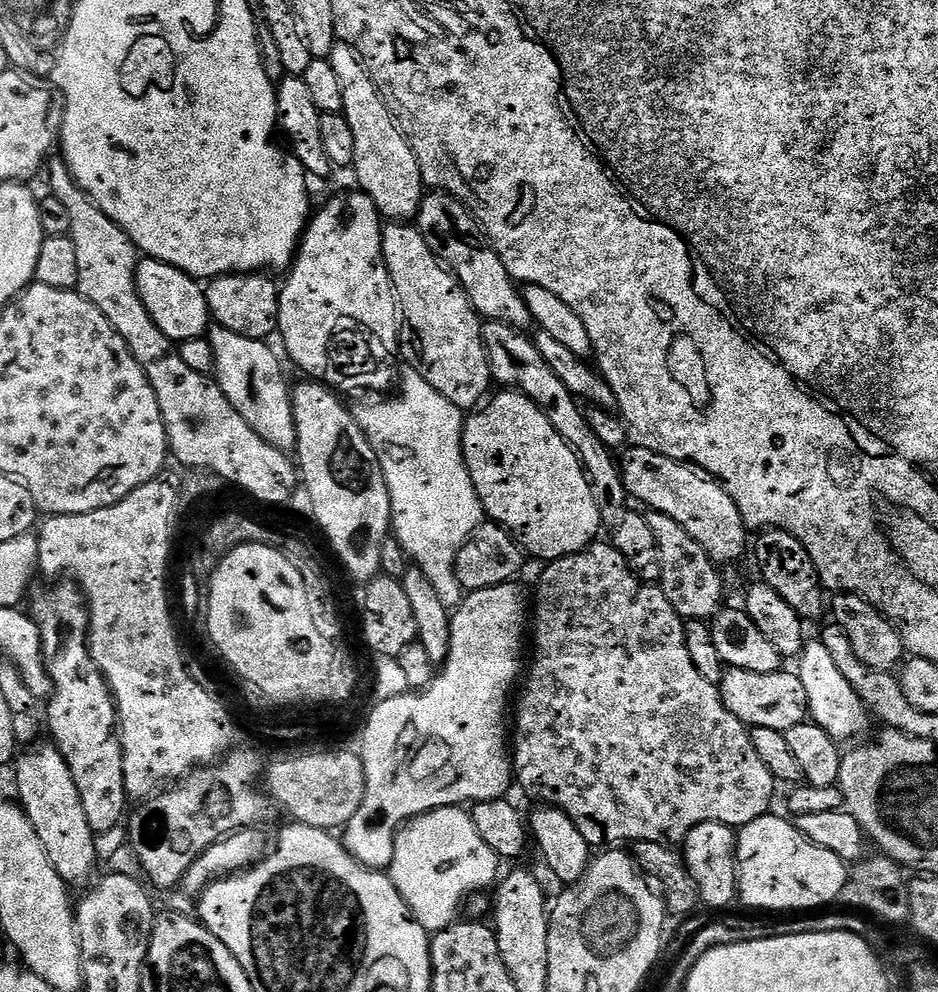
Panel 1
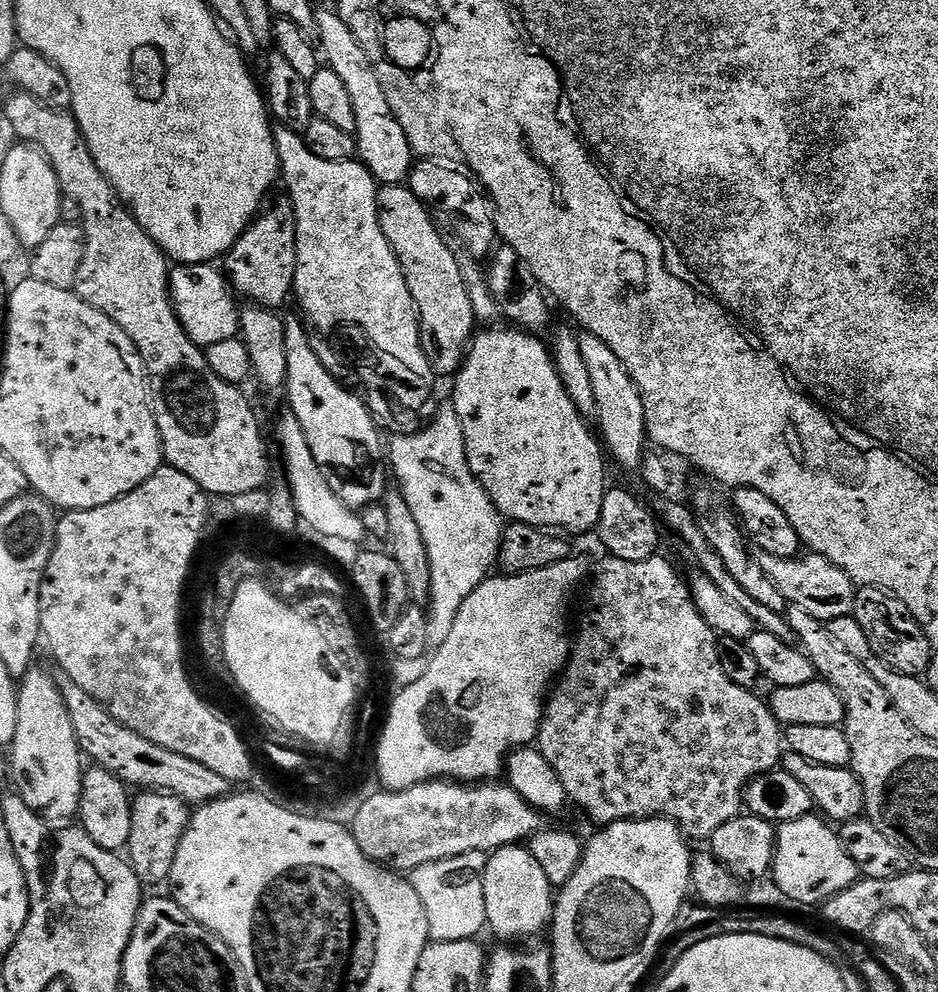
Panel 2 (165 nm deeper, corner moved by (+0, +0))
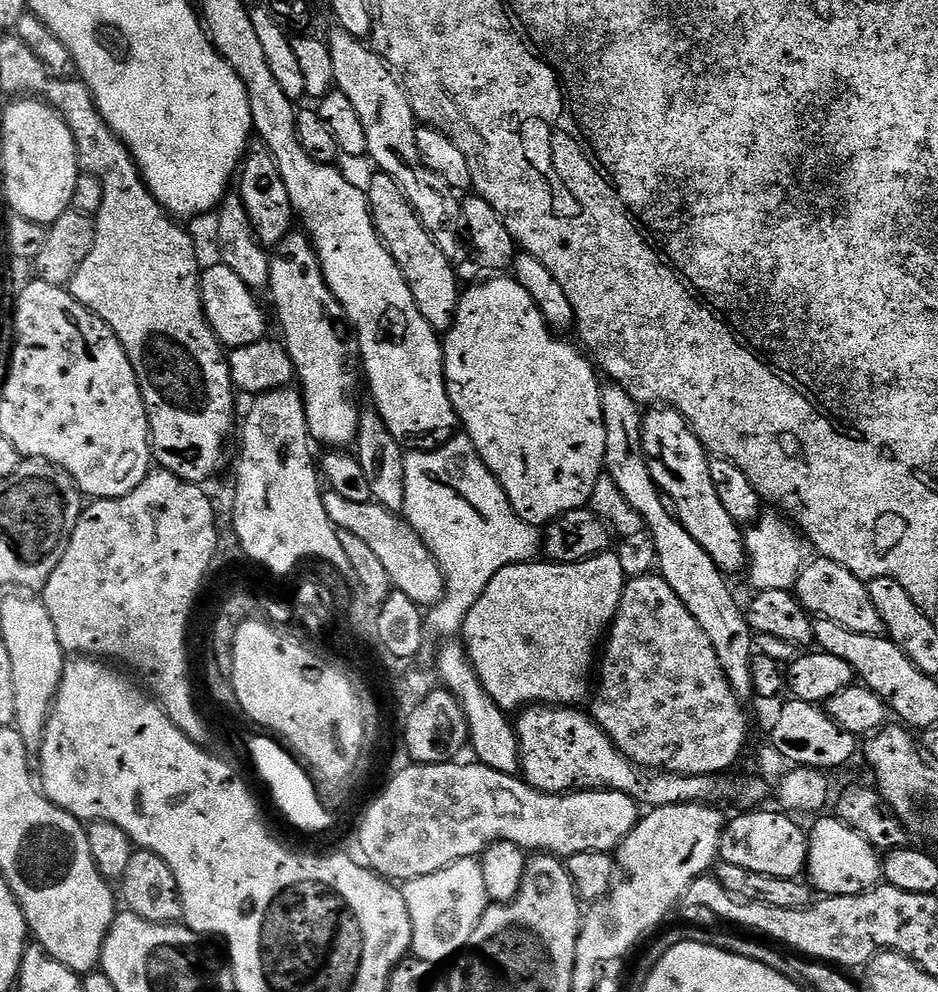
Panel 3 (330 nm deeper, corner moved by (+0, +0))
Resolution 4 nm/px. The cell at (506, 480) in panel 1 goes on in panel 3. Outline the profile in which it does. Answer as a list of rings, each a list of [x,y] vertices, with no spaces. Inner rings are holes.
[[[488,278],[483,282],[476,283],[484,284],[476,284],[469,292],[467,289],[461,295],[452,327],[448,329],[442,340],[444,381],[446,382],[448,397],[456,411],[459,427],[468,435],[470,442],[474,442],[474,450],[478,450],[482,462],[494,474],[494,478],[498,478],[514,514],[528,524],[547,526],[551,520],[557,520],[559,516],[585,507],[594,494],[594,482],[598,482],[598,478],[604,472],[606,426],[604,425],[602,398],[600,397],[602,391],[601,377],[598,375],[597,365],[575,343],[573,343],[574,345],[567,344],[564,338],[561,338],[548,327],[546,318],[542,318],[534,298],[530,298],[530,294],[526,290],[522,290],[522,286],[517,280],[514,278]]]

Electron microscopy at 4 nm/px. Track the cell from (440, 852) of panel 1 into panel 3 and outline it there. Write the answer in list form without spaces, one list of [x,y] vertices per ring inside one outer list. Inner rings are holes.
[[[476,858],[459,860],[434,874],[409,880],[402,891],[412,923],[411,955],[433,966],[440,966],[443,960],[451,961],[467,948],[470,934],[474,934],[482,914],[490,906],[482,866]]]

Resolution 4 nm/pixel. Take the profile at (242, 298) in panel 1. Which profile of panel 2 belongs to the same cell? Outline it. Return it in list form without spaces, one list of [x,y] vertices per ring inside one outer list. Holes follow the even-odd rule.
[[[281,198],[273,208],[265,207],[248,229],[236,239],[236,245],[223,257],[222,268],[233,293],[241,301],[258,308],[280,310],[284,303],[289,303],[293,295],[292,287],[298,270],[298,250],[296,249],[296,215],[292,201]]]

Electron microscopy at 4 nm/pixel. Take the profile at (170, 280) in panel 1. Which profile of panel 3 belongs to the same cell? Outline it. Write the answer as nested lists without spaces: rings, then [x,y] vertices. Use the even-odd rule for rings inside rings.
[[[213,262],[209,268],[207,265],[200,274],[200,293],[204,316],[225,349],[250,346],[252,342],[263,340],[269,335],[270,316],[266,308],[264,313],[264,308],[260,305],[261,297],[250,286],[246,286],[246,282],[242,282],[242,278],[238,278],[230,266],[219,262]]]

